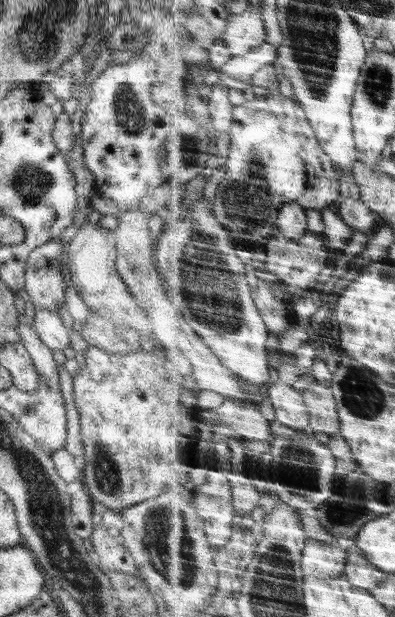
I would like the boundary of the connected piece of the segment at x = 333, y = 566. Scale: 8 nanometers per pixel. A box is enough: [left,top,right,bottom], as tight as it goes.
[304,537,348,577]

